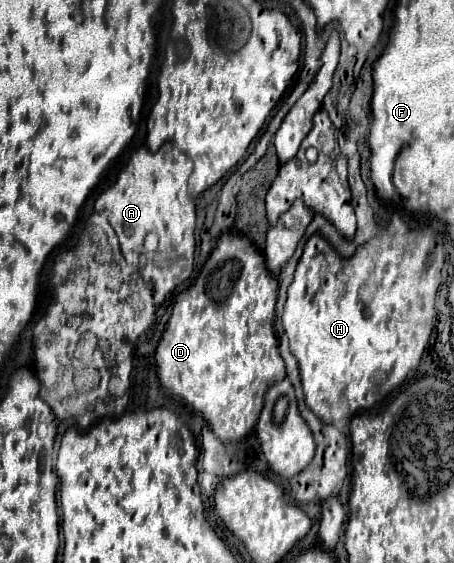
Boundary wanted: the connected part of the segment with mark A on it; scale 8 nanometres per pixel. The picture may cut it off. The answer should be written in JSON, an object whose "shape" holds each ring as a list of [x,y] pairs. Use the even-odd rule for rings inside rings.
{"shape":[[[169,142],[155,154],[141,148],[131,156],[115,186],[101,192],[95,200],[95,212],[109,212],[111,216],[111,226],[117,232],[125,260],[139,272],[143,282],[153,286],[155,304],[161,304],[165,296],[193,272],[195,202],[187,192],[191,172],[191,158]],[[151,234],[157,234],[153,246],[147,244]]]}

